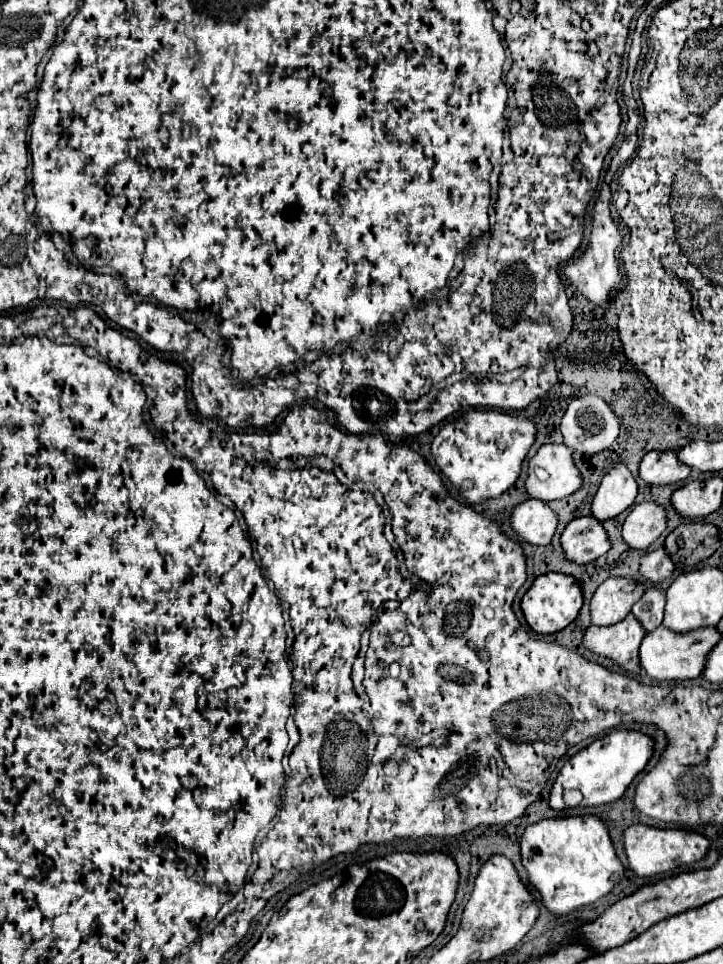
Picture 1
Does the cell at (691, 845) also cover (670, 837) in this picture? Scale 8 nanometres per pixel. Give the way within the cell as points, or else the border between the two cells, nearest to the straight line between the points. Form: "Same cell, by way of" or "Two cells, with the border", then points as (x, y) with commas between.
Same cell, by way of (690, 840)

